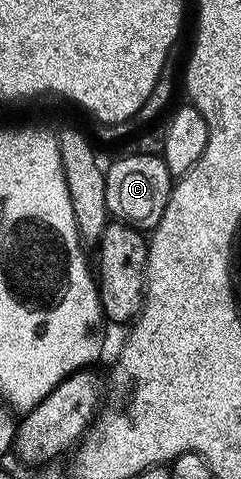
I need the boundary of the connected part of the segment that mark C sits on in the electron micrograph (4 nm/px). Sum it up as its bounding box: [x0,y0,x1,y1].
[105,154,175,232]

